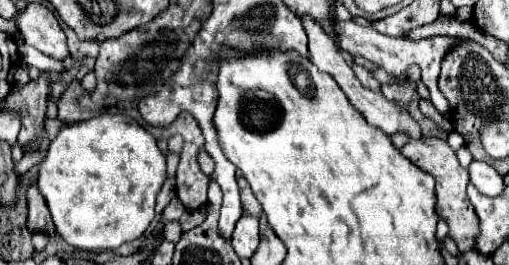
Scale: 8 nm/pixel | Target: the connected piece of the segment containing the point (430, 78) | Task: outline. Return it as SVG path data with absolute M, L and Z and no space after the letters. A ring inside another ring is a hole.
M351 20L347 22L335 22L335 34L337 34L337 40L339 40L339 46L341 50L349 52L351 56L363 56L371 62L377 62L383 70L391 72L393 76L397 78L407 78L405 70L411 66L411 64L417 64L421 66L421 80L423 84L429 88L429 94L431 94L431 100L435 100L435 108L441 110L443 114L449 114L449 102L447 98L441 94L441 90L437 88L437 78L439 78L439 70L441 70L441 58L447 54L449 46L455 46L457 44L457 38L449 38L449 36L431 36L431 38L425 38L425 40L405 40L405 38L391 38L391 36L385 36L385 34L377 34L377 30L369 28L369 26L359 26Z

